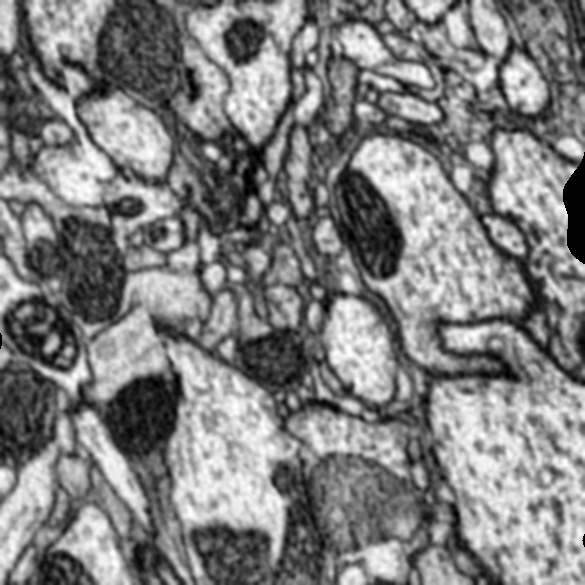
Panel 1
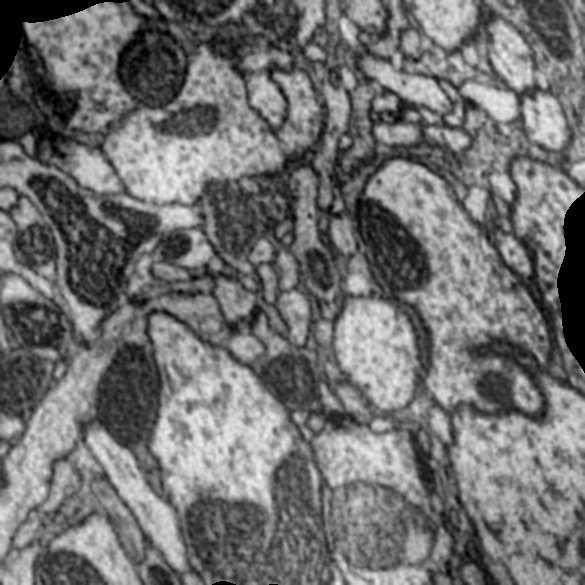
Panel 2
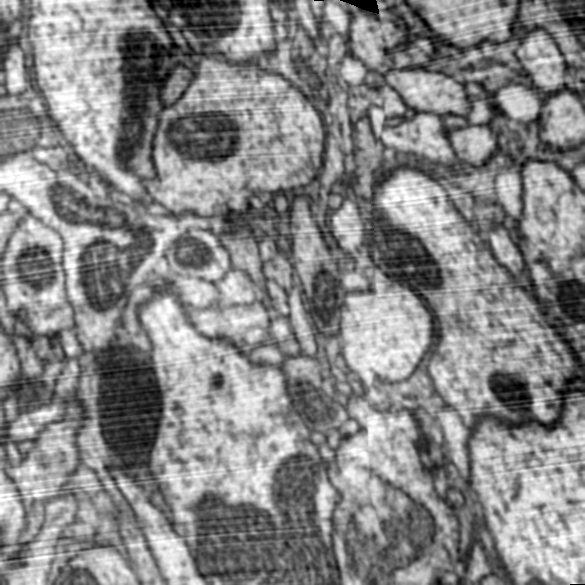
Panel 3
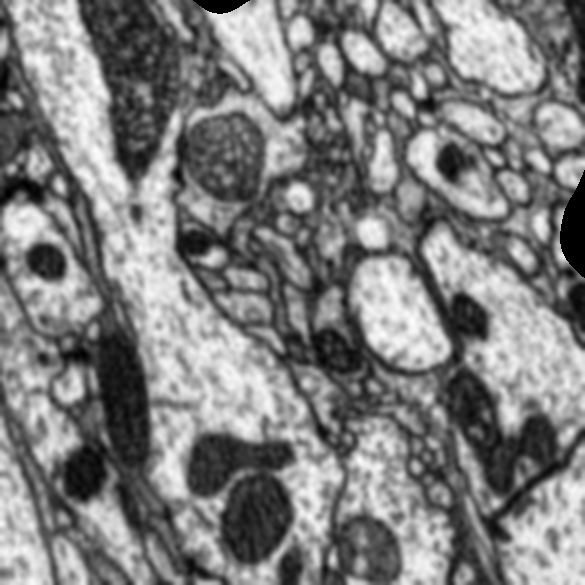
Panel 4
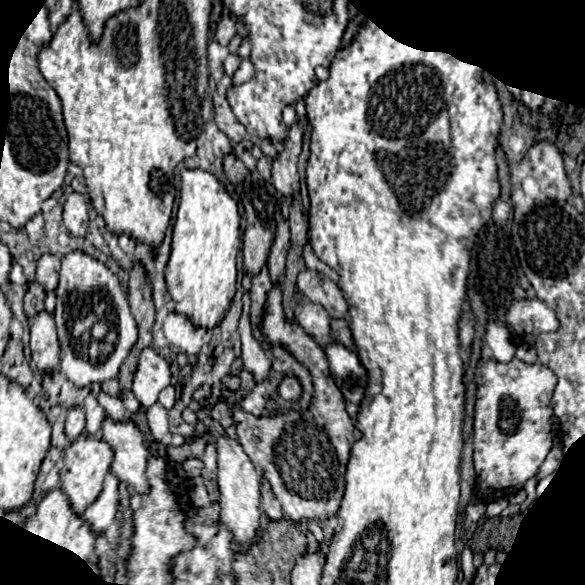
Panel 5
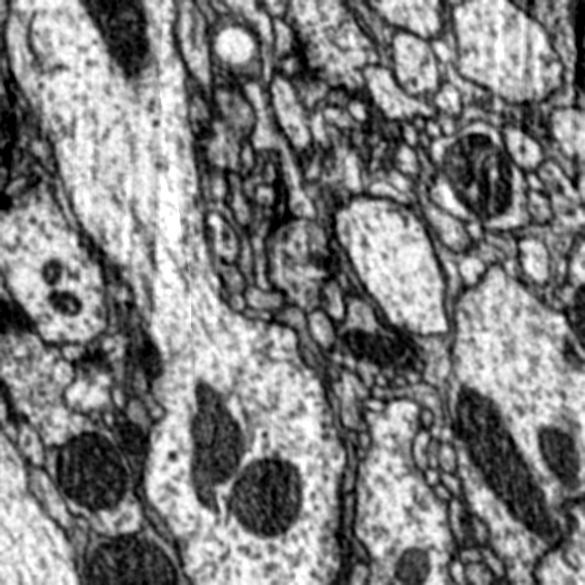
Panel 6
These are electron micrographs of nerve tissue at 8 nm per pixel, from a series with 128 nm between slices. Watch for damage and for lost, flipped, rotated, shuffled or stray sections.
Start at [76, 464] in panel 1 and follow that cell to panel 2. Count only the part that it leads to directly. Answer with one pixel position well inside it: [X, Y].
[66, 480]

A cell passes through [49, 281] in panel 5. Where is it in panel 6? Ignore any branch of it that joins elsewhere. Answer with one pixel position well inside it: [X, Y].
[539, 205]

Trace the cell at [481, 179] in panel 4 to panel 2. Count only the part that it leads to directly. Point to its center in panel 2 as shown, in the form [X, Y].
[389, 134]

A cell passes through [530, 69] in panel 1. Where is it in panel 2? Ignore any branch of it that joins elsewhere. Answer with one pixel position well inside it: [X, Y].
[545, 123]

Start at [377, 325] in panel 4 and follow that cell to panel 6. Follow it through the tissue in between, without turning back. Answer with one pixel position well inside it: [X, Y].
[390, 252]

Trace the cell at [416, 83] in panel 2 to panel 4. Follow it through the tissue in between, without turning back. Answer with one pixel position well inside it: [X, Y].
[471, 120]

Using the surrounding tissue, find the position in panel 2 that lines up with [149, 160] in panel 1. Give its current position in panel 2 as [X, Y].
[157, 175]

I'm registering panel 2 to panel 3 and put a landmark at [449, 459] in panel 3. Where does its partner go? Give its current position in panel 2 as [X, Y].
[446, 471]

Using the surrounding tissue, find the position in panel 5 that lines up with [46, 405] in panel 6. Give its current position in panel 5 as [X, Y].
[569, 323]

